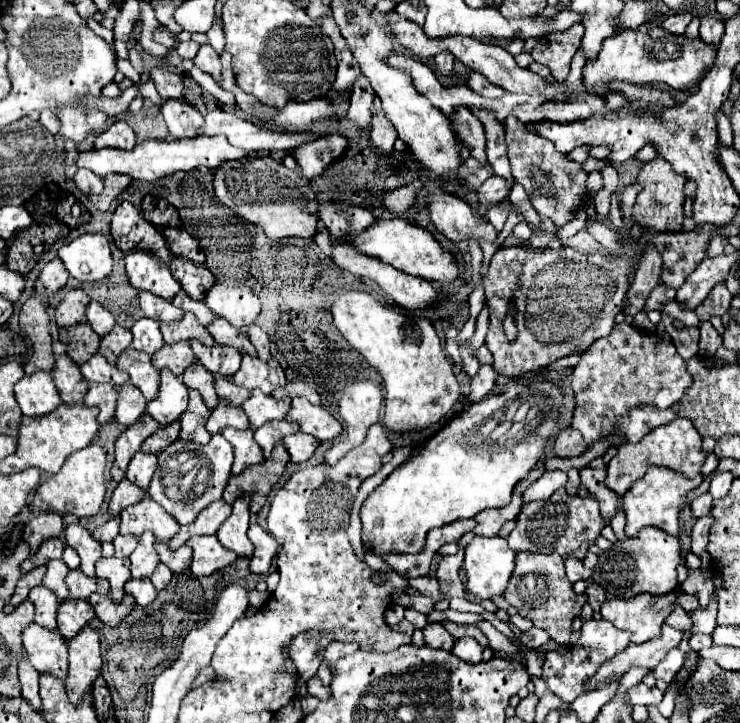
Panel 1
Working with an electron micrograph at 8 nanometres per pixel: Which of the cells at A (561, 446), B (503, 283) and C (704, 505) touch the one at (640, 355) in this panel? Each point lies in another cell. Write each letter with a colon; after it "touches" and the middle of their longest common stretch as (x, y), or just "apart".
A: touches (579, 435)
B: touches (598, 338)
C: apart

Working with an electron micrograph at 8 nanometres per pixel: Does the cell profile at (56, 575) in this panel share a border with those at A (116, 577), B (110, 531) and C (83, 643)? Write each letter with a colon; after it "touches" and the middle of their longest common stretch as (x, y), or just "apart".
A: apart
B: apart
C: apart

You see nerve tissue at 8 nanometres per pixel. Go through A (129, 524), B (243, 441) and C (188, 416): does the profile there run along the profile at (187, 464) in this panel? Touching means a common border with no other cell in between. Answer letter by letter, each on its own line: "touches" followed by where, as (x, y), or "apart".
A: touches (164, 508)
B: touches (233, 450)
C: touches (195, 441)

